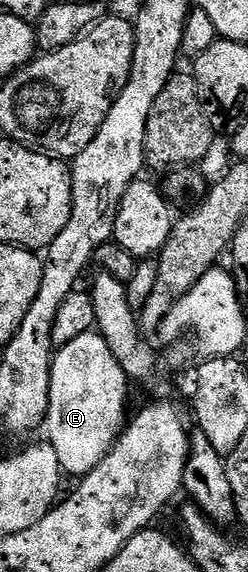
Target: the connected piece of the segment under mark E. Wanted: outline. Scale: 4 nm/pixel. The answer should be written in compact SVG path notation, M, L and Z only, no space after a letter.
M96 332L78 336L71 340L71 344L60 347L54 353L49 385L49 411L45 413L43 430L49 433L46 434L47 441L55 448L55 456L59 456L59 464L66 475L90 474L112 452L113 445L120 438L131 414L129 386L131 379L123 372L119 360L115 360L107 340L103 340Z

